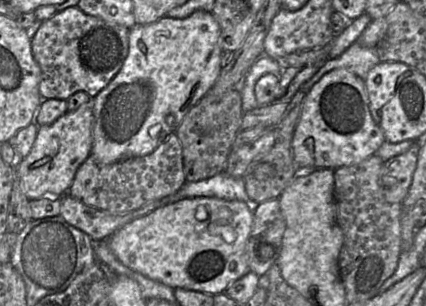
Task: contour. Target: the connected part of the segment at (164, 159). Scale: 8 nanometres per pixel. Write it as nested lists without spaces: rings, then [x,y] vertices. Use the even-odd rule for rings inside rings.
[[[176,132],[152,153],[103,164],[90,155],[77,169],[67,194],[82,203],[111,214],[123,214],[176,193],[186,182],[183,153]]]

